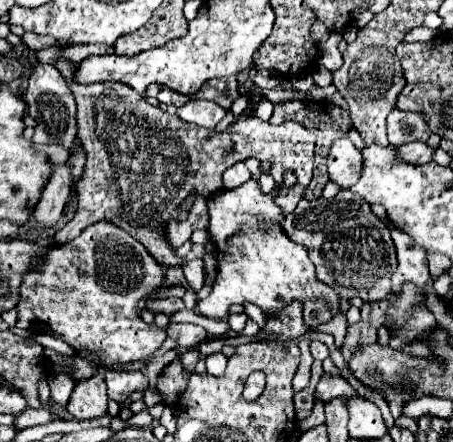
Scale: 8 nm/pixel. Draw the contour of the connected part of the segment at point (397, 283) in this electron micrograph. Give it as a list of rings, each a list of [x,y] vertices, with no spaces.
[[[396,227],[392,229],[392,241],[396,247],[396,255],[398,255],[398,267],[392,275],[392,293],[400,293],[406,281],[422,289],[430,279],[426,251],[414,245],[414,241]]]

